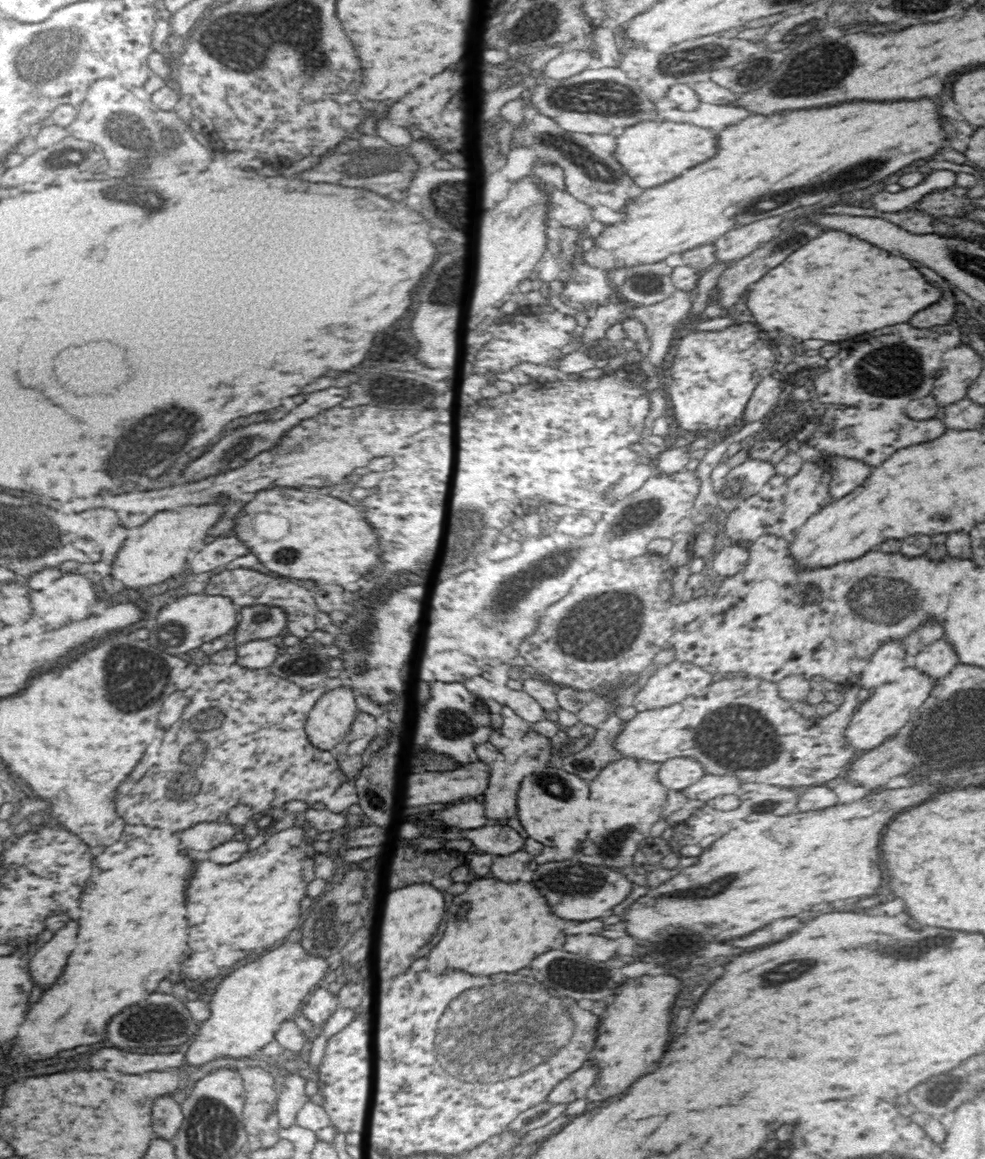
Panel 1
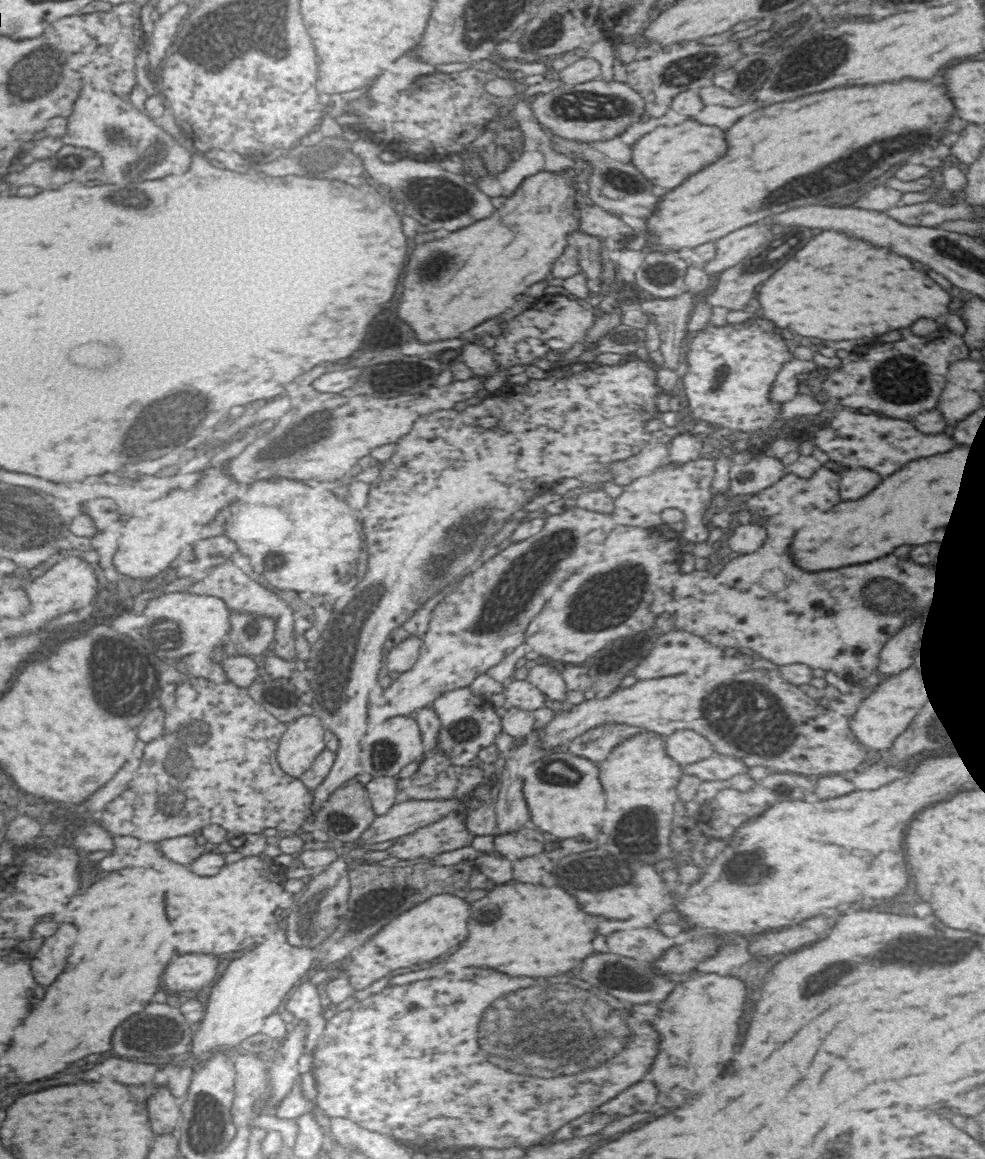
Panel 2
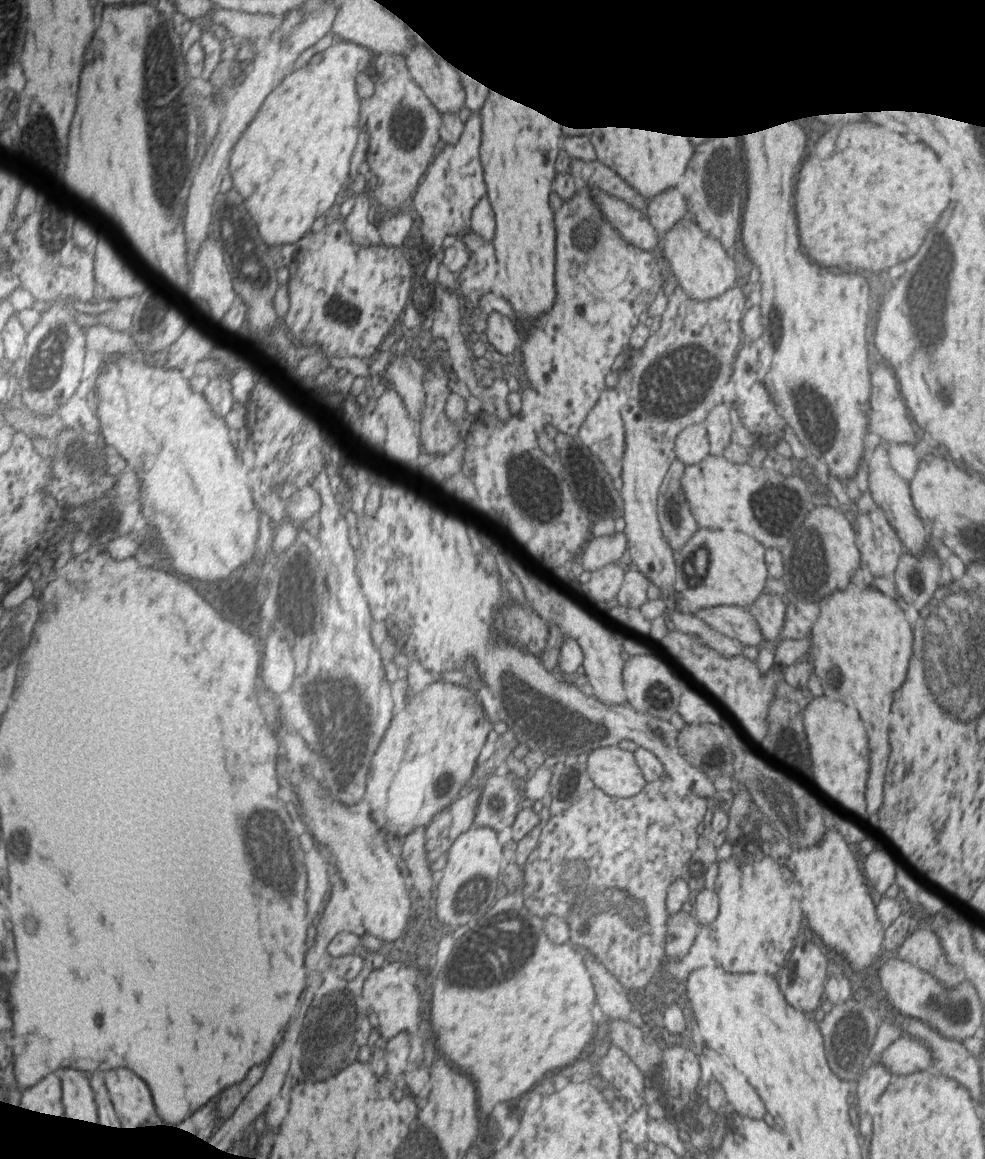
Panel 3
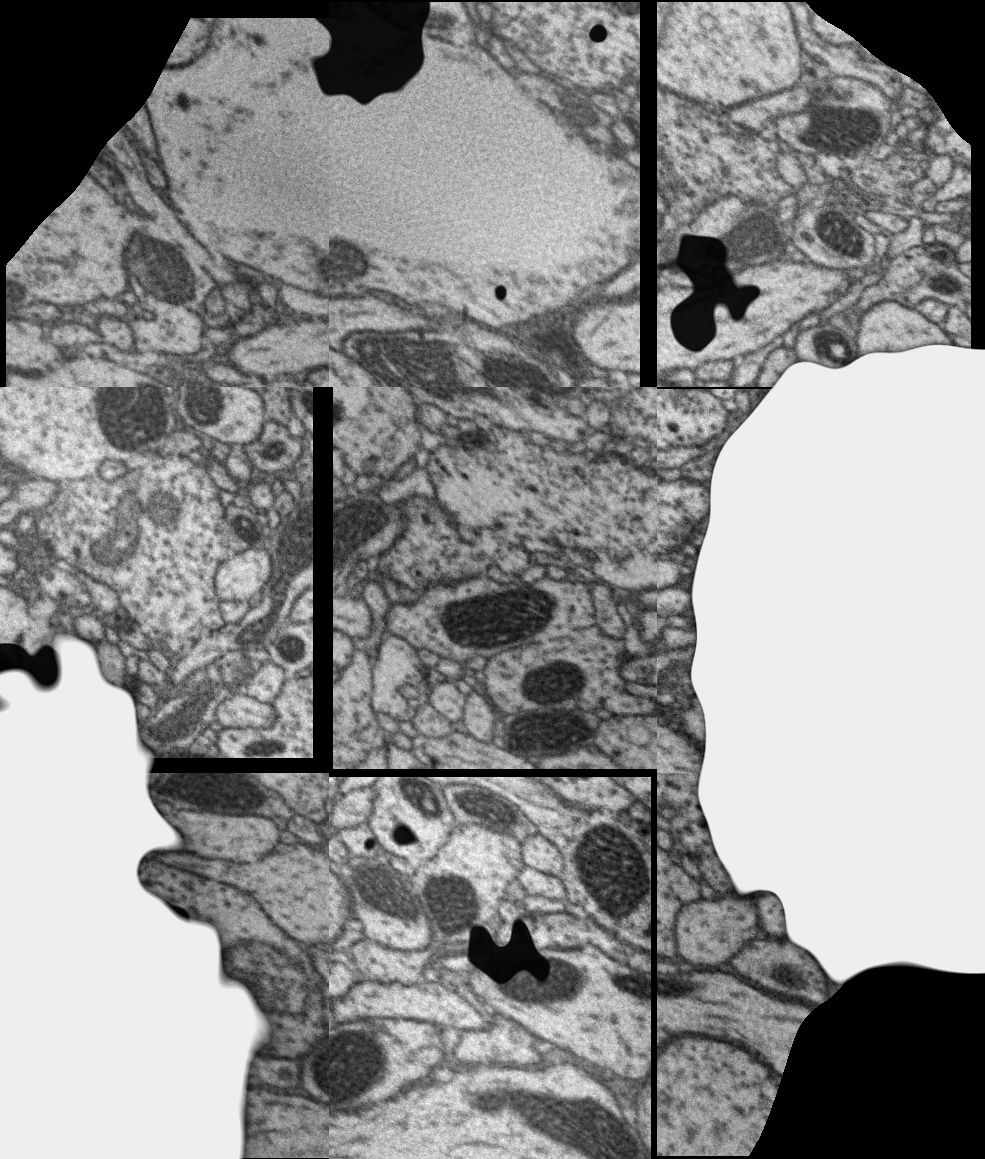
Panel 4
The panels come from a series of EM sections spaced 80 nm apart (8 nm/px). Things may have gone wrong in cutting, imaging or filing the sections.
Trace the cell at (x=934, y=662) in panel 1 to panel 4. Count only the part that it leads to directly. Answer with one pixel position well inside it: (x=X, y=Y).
(x=774, y=911)

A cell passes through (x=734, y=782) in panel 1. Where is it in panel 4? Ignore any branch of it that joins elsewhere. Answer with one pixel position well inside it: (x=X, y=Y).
(x=536, y=883)

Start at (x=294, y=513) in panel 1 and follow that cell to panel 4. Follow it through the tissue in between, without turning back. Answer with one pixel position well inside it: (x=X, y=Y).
(x=358, y=404)

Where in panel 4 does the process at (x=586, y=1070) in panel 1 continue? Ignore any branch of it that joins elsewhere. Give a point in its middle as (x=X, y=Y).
(x=279, y=1074)

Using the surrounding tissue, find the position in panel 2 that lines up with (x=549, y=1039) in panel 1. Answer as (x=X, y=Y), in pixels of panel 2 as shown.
(x=612, y=1042)

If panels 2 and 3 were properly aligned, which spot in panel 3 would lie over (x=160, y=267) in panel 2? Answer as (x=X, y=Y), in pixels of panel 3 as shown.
(x=98, y=827)

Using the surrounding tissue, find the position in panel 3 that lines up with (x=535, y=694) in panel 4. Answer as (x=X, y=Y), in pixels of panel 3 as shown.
(x=559, y=506)

